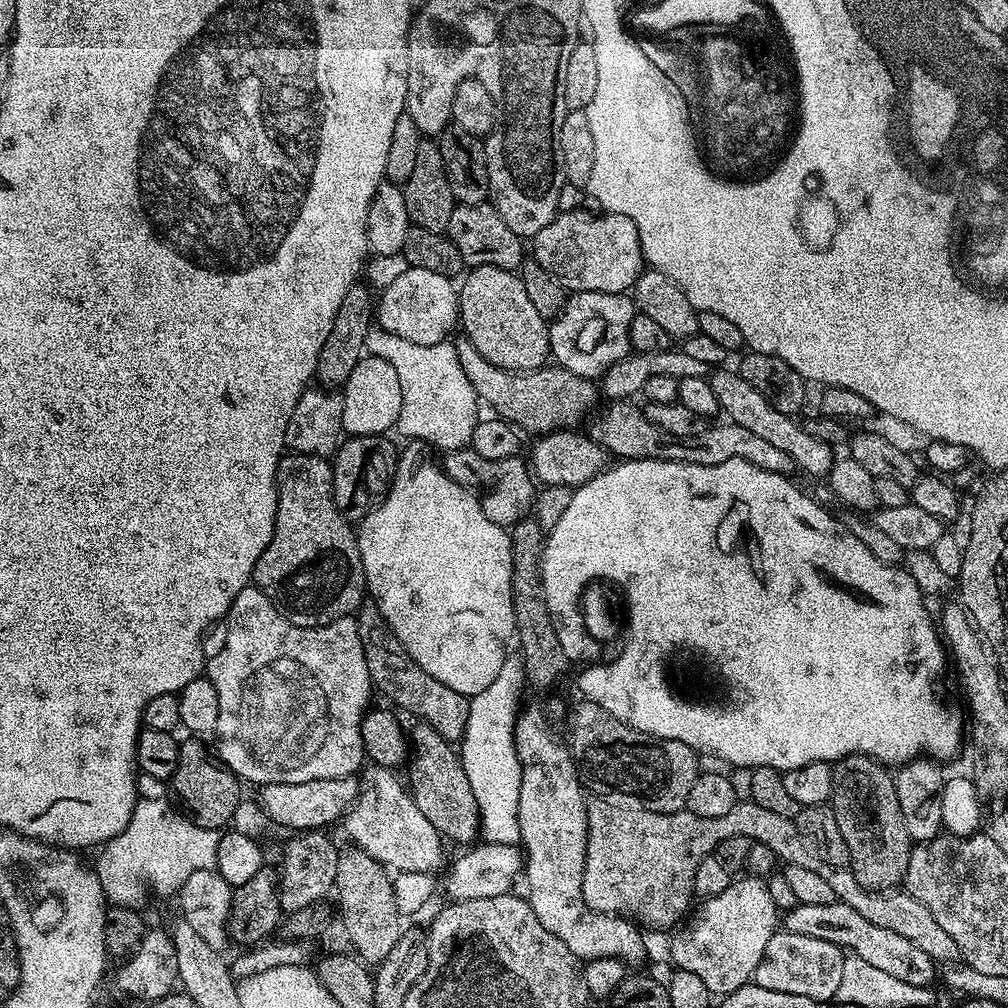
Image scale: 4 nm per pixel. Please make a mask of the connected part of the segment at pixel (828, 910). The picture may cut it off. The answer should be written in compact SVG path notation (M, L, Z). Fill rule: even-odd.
M840 901L828 903L826 906L797 904L783 915L782 924L785 931L834 942L853 955L865 959L870 966L877 967L878 970L885 971L886 974L911 985L929 987L935 974L936 977L938 974L936 962L914 942L890 930L875 926L863 918L858 910L853 910Z

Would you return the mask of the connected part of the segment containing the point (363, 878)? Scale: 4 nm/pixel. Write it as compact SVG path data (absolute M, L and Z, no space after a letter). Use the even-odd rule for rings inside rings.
M348 846L340 852L334 896L340 899L340 916L344 919L344 932L352 943L351 951L369 966L379 966L384 961L402 931L402 913L396 905L398 892L387 875L384 865L361 848Z

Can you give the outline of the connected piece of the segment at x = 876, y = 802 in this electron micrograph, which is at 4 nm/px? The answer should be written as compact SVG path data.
M844 756L835 761L830 807L838 818L838 830L850 846L850 870L863 888L892 890L903 881L914 841L906 834L893 773L869 756Z

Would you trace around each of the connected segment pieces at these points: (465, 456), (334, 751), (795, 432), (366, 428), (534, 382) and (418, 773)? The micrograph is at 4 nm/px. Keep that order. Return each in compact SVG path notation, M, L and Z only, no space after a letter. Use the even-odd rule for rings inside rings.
M469 446L443 453L442 467L448 477L458 482L458 486L475 493L490 522L511 526L525 519L533 511L538 491L538 484L533 477L531 467L525 461L523 464L520 459L519 455L515 455L501 460L487 460Z
M249 586L234 598L227 624L224 645L206 664L206 676L215 686L219 700L214 738L221 763L255 786L301 784L357 773L366 758L360 722L374 689L355 619L343 616L333 624L299 628L274 607L260 588Z
M716 370L711 373L712 389L714 390L714 396L718 398L720 412L723 415L728 415L725 417L731 423L744 426L751 433L758 434L763 441L770 442L771 445L778 447L783 453L790 454L795 467L800 472L802 470L809 472L812 476L827 477L828 471L834 463L834 455L832 456L834 448L832 446L812 437L799 419L774 410L774 406L770 406L770 402L766 402L766 398L762 398L762 394L758 394L758 390L754 390L754 386L750 386L750 382L746 382L746 378L742 378L735 371L720 371L724 370Z
M367 354L351 370L350 378L342 386L342 395L342 424L344 433L348 436L385 435L395 427L404 401L401 383L394 366L385 359Z
M457 339L455 345L458 362L462 362L462 370L466 370L470 386L474 386L477 401L484 403L485 400L496 411L493 413L499 419L507 420L509 424L525 433L528 431L536 432L532 434L543 434L557 430L572 430L597 411L597 385L584 376L559 366L535 368L533 372L508 372L486 362L486 358L482 358L482 354L474 350L468 339Z
M423 722L413 725L410 728L412 757L407 765L407 783L410 785L414 806L422 810L423 816L430 821L430 826L434 826L434 830L438 830L445 841L453 840L456 844L464 844L460 846L471 845L480 836L480 811L474 790L470 790L470 778L466 778L459 751L450 741L442 738L434 726Z

